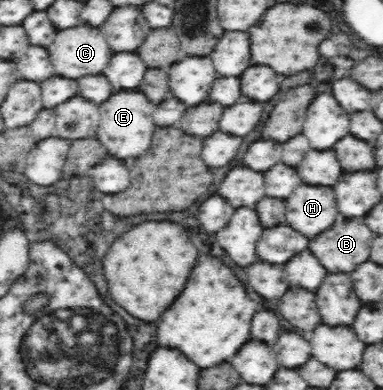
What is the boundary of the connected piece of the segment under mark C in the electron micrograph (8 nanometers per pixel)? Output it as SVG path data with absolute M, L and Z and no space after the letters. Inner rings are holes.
M78 26L58 32L52 46L48 46L48 54L54 74L64 78L100 74L114 56L100 28L92 26Z

